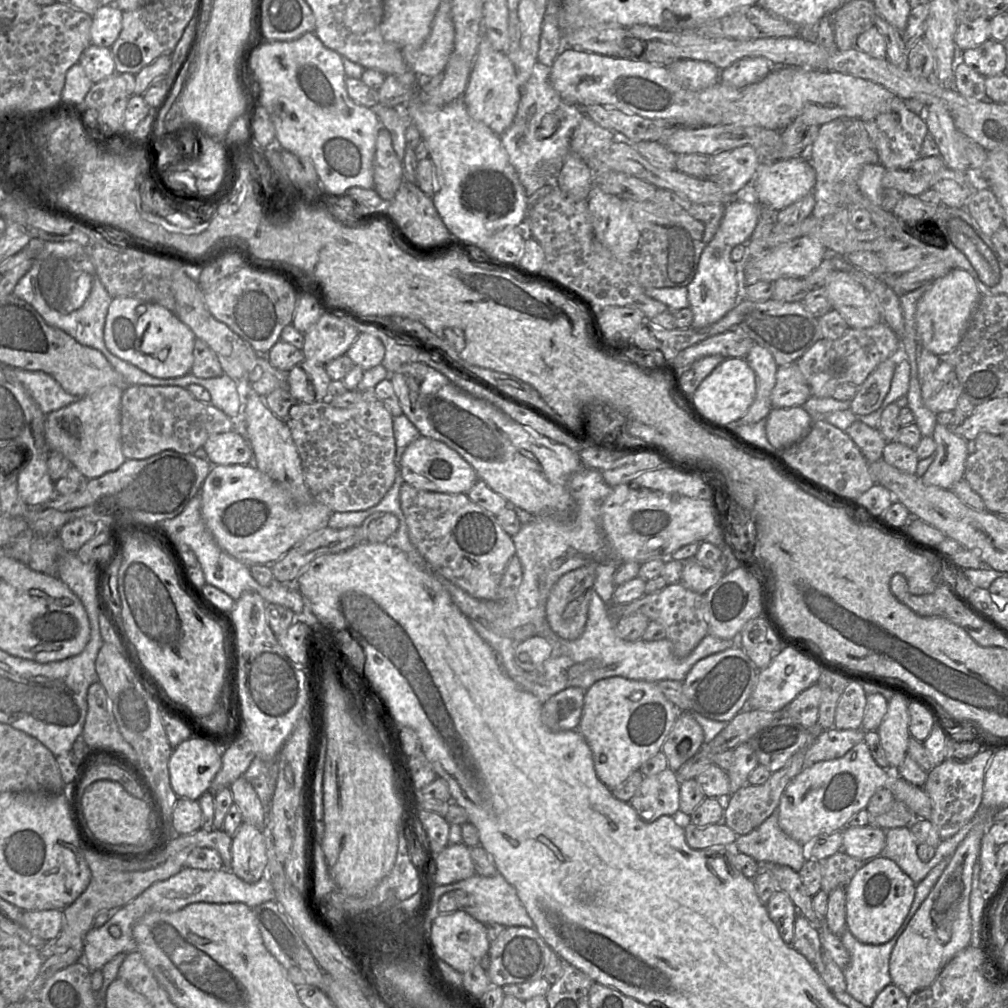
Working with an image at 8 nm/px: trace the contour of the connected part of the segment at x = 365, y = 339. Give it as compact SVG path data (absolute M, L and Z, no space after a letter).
M362 332L349 347L346 355L363 371L381 364L385 355L383 343L374 335Z

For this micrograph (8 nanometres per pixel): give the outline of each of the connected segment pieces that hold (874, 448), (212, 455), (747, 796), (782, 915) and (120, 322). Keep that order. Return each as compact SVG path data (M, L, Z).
M855 421L846 429L846 432L868 463L882 458L883 449L887 442L878 429L861 421Z
M235 431L212 435L202 448L212 465L253 464L248 440Z
M809 745L800 748L785 763L783 767L771 773L770 777L760 785L745 784L729 796L727 806L723 811L724 823L738 836L744 835L758 827L778 807L780 797L787 784L804 767L804 756Z
M776 890L765 906L783 941L792 945L797 910L788 894L782 890Z
M114 297L109 305L104 343L118 358L156 378L177 378L189 374L196 340L192 330L165 307L133 297Z

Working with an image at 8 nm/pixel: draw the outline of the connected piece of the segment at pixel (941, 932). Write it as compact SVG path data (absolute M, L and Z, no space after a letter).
M978 822L959 844L942 875L899 936L890 956L891 980L907 997L929 987L944 966L970 945L969 899L973 866L978 860L985 822Z

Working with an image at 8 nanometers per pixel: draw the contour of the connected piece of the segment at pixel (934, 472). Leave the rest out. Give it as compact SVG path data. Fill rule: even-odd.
M937 423L933 432L936 443L935 459L921 477L927 486L950 489L964 477L966 459L971 443L951 433L947 426Z

